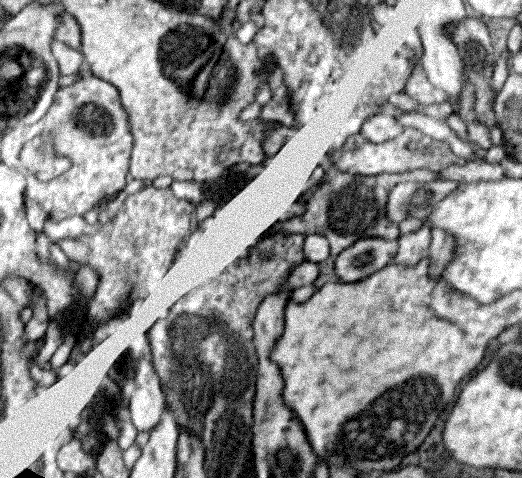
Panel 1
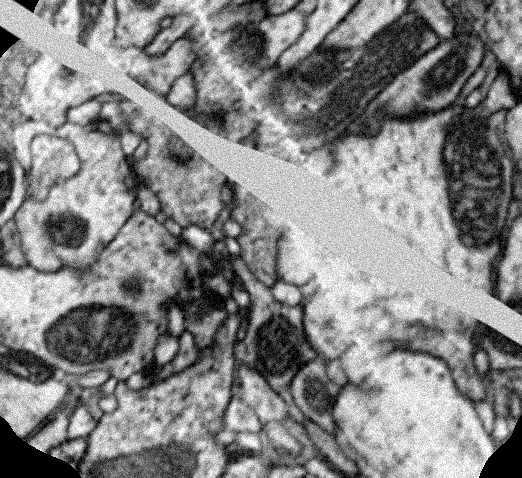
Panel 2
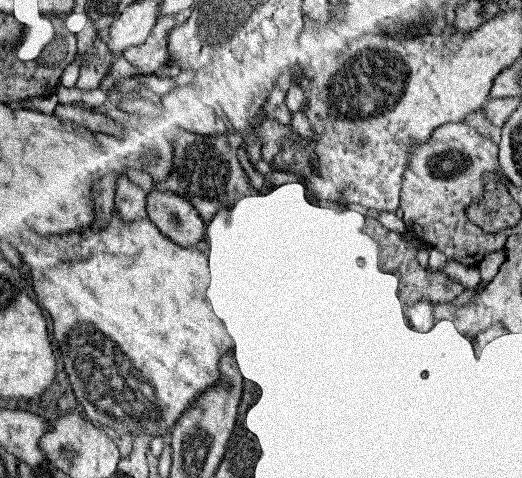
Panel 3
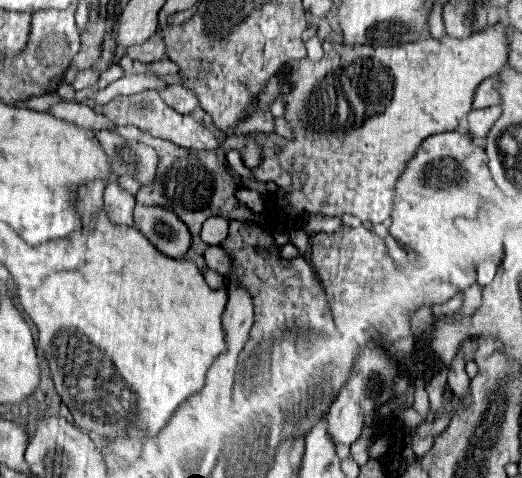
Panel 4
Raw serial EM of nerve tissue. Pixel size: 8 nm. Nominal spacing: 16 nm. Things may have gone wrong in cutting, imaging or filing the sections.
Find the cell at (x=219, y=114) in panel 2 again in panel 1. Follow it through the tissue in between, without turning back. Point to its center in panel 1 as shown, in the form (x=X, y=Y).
(x=134, y=254)

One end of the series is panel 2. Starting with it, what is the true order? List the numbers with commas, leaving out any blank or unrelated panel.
2, 3, 1, 4

